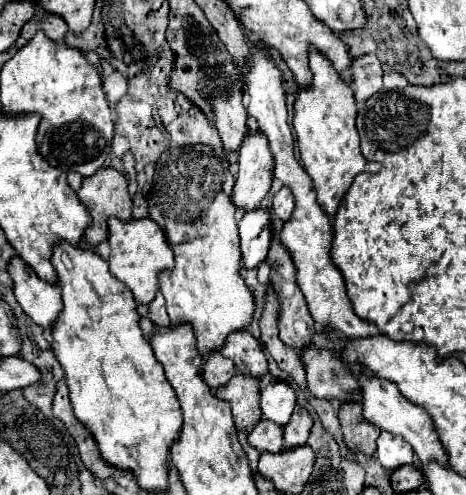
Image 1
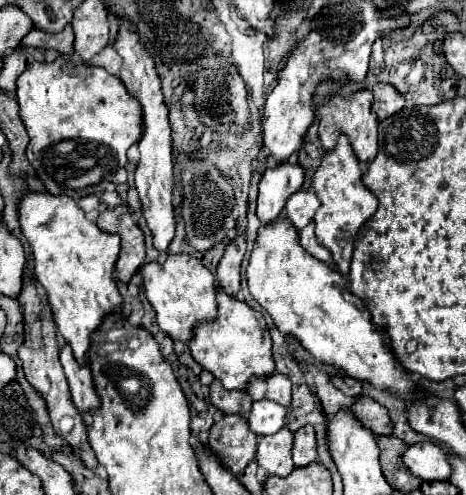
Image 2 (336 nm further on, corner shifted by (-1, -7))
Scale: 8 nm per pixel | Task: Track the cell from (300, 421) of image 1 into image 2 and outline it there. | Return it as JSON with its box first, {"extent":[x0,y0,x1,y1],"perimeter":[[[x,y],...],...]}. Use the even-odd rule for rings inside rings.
{"extent":[293,425,317,467],"perimeter":[[[305,425],[295,433],[293,461],[297,467],[305,467],[317,461],[317,441],[315,441],[315,431],[311,425]]]}

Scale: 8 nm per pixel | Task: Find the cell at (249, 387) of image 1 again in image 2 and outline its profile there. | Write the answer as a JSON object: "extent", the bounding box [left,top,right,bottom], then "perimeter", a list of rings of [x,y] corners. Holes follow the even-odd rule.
{"extent":[209,415,257,475],"perimeter":[[[225,415],[209,431],[209,447],[219,453],[233,475],[239,475],[255,457],[257,435],[241,415]]]}

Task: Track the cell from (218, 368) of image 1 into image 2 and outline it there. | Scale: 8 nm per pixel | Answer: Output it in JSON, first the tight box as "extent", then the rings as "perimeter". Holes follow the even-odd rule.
{"extent":[209,379,251,415],"perimeter":[[[217,379],[209,385],[209,399],[211,403],[225,415],[229,413],[237,413],[237,415],[247,415],[247,411],[251,409],[251,397],[247,395],[247,391],[227,391]]]}

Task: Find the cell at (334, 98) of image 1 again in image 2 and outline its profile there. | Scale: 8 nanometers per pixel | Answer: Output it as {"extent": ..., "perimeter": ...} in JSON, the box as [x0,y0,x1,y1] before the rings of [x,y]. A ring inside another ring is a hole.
{"extent":[311,135,377,275],"perimeter":[[[339,135],[335,149],[325,151],[321,157],[321,163],[311,179],[313,189],[321,201],[321,207],[315,213],[315,235],[317,241],[327,247],[335,259],[335,265],[339,273],[347,275],[349,273],[349,261],[353,253],[353,241],[359,231],[359,227],[375,213],[377,209],[377,199],[375,195],[363,185],[361,181],[361,165],[359,159],[347,139],[347,135]]]}

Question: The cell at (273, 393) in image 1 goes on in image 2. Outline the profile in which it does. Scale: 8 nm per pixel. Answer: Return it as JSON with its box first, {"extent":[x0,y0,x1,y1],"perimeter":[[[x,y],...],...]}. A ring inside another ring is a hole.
{"extent":[247,401,287,435],"perimeter":[[[253,401],[253,407],[247,415],[249,427],[257,435],[273,435],[283,429],[287,409],[271,401]]]}

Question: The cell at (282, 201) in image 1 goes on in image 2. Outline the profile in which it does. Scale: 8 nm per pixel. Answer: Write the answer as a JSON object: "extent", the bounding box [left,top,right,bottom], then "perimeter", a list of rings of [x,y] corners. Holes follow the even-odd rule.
{"extent":[285,191,319,229],"perimeter":[[[297,191],[289,197],[291,201],[285,203],[285,217],[291,219],[291,223],[297,227],[297,229],[303,229],[315,215],[315,211],[319,209],[319,199],[313,191]]]}

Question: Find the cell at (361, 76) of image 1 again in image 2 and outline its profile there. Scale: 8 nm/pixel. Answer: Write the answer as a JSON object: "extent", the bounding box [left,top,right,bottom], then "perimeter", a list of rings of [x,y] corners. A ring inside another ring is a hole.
{"extent":[373,83,403,121],"perimeter":[[[375,83],[373,97],[375,97],[373,109],[375,109],[379,121],[397,113],[403,107],[403,95],[389,83]]]}

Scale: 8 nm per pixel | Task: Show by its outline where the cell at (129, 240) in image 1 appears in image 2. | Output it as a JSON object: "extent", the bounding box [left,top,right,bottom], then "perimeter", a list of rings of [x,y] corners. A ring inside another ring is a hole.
{"extent":[139,253,217,341],"perimeter":[[[177,253],[167,255],[163,263],[157,261],[145,263],[139,271],[143,275],[145,297],[155,309],[157,323],[165,333],[171,335],[171,339],[189,341],[191,329],[197,321],[209,321],[217,317],[217,301],[215,301],[217,283],[213,273],[207,267],[203,267],[199,259],[187,253]]]}

